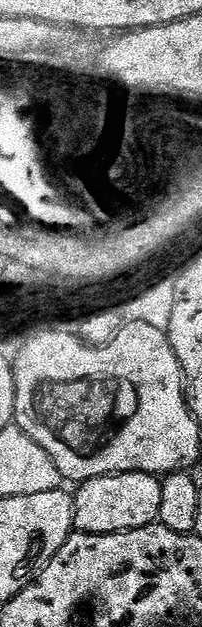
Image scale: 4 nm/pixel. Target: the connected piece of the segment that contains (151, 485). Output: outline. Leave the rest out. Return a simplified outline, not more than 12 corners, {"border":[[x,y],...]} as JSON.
{"border":[[113,473],[77,486],[80,533],[158,521],[162,481]]}

